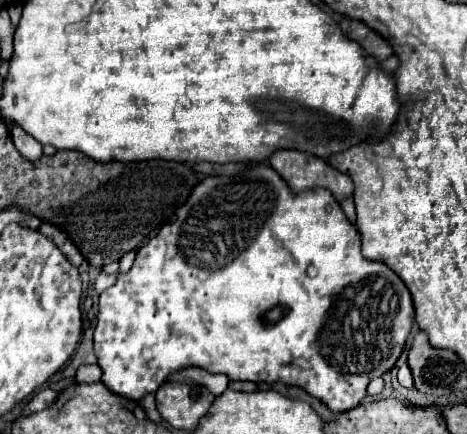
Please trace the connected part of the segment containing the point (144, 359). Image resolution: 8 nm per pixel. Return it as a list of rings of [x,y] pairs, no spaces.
[[[266,164],[250,166],[244,174],[236,176],[208,176],[204,178],[188,202],[176,212],[176,222],[164,226],[144,248],[138,250],[132,268],[126,274],[118,274],[116,284],[106,288],[98,298],[98,324],[94,330],[94,352],[98,366],[102,368],[102,382],[108,390],[140,400],[152,394],[160,384],[168,382],[172,372],[180,372],[188,366],[204,368],[212,374],[226,374],[230,380],[250,382],[284,382],[288,386],[300,386],[308,394],[320,398],[330,410],[344,412],[360,404],[366,396],[366,386],[372,378],[388,372],[404,350],[406,338],[414,322],[414,306],[404,282],[382,262],[370,262],[360,254],[360,234],[346,220],[340,204],[328,190],[308,190],[292,194],[286,182]]]

